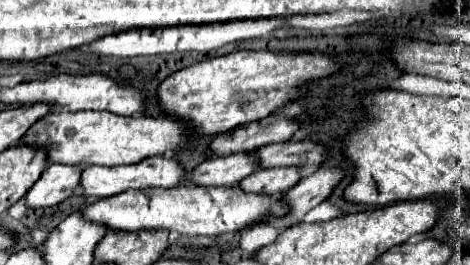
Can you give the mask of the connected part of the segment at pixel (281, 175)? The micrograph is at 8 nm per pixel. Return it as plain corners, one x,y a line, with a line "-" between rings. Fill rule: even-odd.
272,167
272,169
258,169
248,179
240,181
240,187
248,193
286,193
290,187
294,187
300,181
300,169
298,167

